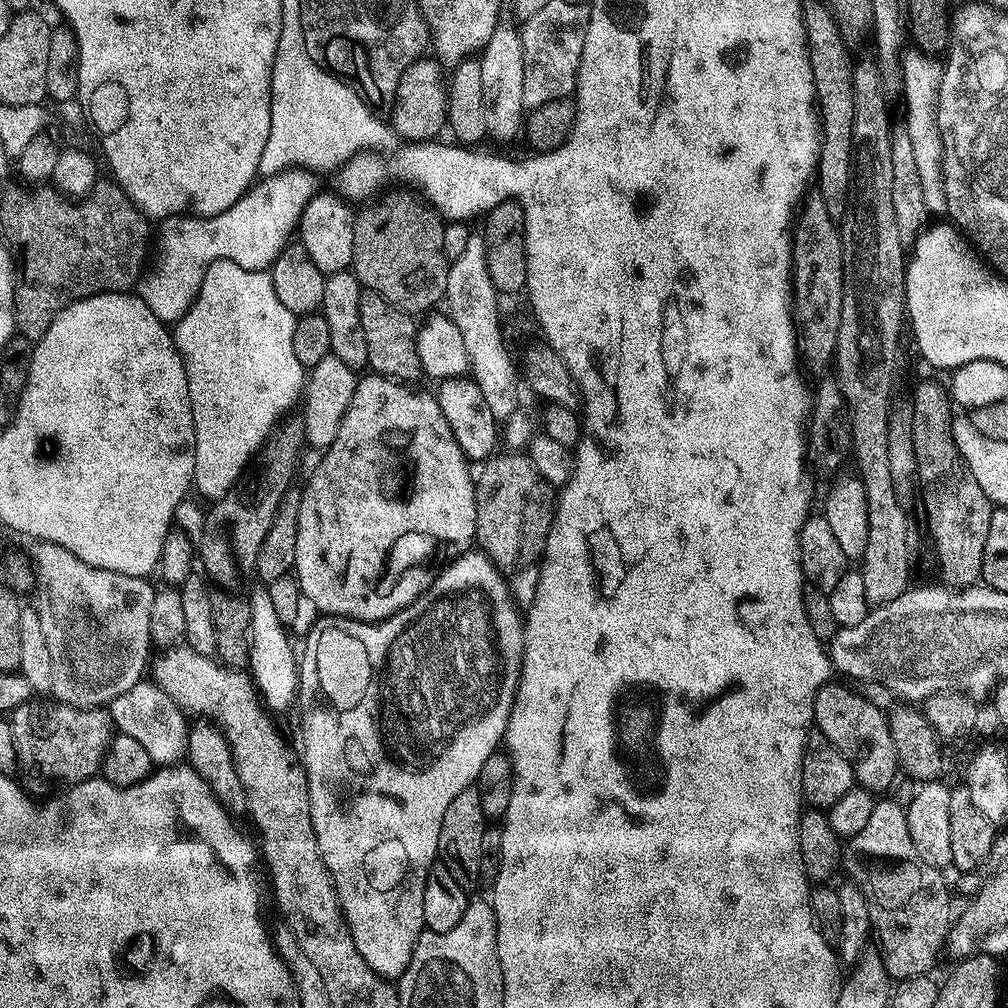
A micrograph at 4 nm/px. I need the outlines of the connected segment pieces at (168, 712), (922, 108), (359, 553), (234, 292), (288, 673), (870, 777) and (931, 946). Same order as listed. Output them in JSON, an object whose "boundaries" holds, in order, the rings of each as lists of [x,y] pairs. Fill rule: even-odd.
{"boundaries":[[[[141,680],[126,690],[124,694],[118,694],[116,698],[108,703],[106,711],[112,721],[112,727],[116,732],[127,734],[135,738],[146,749],[155,765],[167,766],[175,764],[183,759],[188,747],[188,721],[186,722],[183,709],[179,708],[172,698],[153,681]]],[[[912,46],[899,57],[900,76],[904,79],[904,102],[908,106],[903,120],[910,134],[910,142],[913,143],[914,155],[916,155],[918,174],[922,178],[922,194],[928,192],[929,213],[947,213],[946,194],[940,177],[942,166],[942,140],[936,121],[936,107],[938,106],[938,94],[940,93],[941,65],[924,55],[919,48]]],[[[364,375],[356,381],[354,398],[350,400],[350,406],[342,418],[338,438],[334,438],[334,442],[321,455],[324,457],[321,458],[316,473],[309,478],[308,485],[303,485],[298,510],[298,554],[294,575],[300,584],[302,595],[314,602],[320,614],[375,622],[393,616],[395,612],[418,599],[445,564],[473,547],[476,539],[476,485],[474,476],[468,473],[469,461],[462,454],[450,430],[450,422],[446,422],[435,395],[411,392],[407,383],[387,380],[385,376]]],[[[216,260],[206,270],[202,278],[202,286],[198,290],[195,302],[188,307],[188,312],[181,320],[177,320],[174,325],[174,339],[176,349],[180,351],[180,356],[184,360],[186,370],[186,382],[192,385],[190,390],[190,406],[194,410],[194,434],[196,435],[196,461],[194,462],[194,488],[200,491],[208,499],[208,502],[221,500],[227,492],[236,485],[237,478],[242,475],[248,466],[249,460],[255,456],[256,452],[264,444],[264,439],[270,435],[273,426],[279,423],[281,418],[289,411],[292,403],[299,401],[302,396],[302,389],[306,384],[305,369],[300,367],[298,358],[294,355],[294,326],[297,317],[293,316],[282,302],[278,302],[278,294],[274,294],[274,282],[272,273],[268,270],[253,270],[243,268],[229,260]],[[196,364],[204,371],[204,381],[198,384],[196,381]]],[[[259,586],[250,595],[252,606],[252,634],[248,645],[247,667],[254,681],[259,699],[269,709],[284,708],[295,701],[298,696],[298,652],[292,649],[289,633],[282,622],[278,622],[278,614],[274,614],[274,605],[270,602],[267,587]]],[[[829,682],[817,690],[812,707],[815,731],[826,734],[842,758],[850,762],[859,787],[873,794],[887,793],[884,791],[895,782],[896,772],[898,776],[898,761],[886,712],[878,708],[875,699],[867,700],[862,693],[847,688],[852,686],[844,684]]],[[[877,799],[874,814],[870,814],[868,825],[859,834],[854,834],[842,848],[842,872],[849,881],[855,882],[866,900],[872,923],[872,936],[877,944],[878,955],[886,966],[888,975],[893,981],[909,980],[915,976],[931,973],[936,959],[944,952],[944,942],[952,928],[954,908],[952,912],[952,896],[950,884],[944,881],[939,867],[926,858],[910,838],[908,814],[903,803],[896,800]]]]}

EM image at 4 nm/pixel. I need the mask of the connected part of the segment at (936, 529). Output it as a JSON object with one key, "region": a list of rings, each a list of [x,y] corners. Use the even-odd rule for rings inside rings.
{"region":[[[920,384],[912,392],[912,445],[916,459],[915,483],[920,483],[920,504],[924,507],[924,524],[928,527],[928,540],[932,543],[932,552],[936,555],[936,568],[945,585],[952,590],[971,588],[981,583],[982,554],[986,550],[986,534],[990,534],[990,514],[994,507],[992,500],[982,494],[982,486],[974,474],[970,474],[970,466],[958,454],[958,446],[954,446],[952,434],[952,417],[954,404],[949,393],[934,384]]]}

